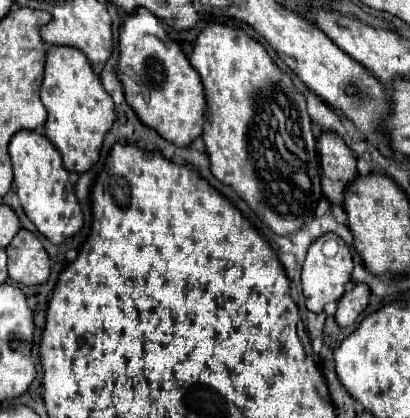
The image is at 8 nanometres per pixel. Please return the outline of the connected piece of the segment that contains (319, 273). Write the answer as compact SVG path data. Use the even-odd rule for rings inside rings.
M325 235L321 239L317 239L317 243L313 243L313 247L309 247L307 251L307 259L303 263L303 271L301 271L301 287L303 287L303 295L305 295L305 305L309 311L313 313L321 313L323 307L327 303L333 303L333 301L339 301L345 293L345 287L347 283L351 281L351 271L353 271L353 259L351 259L351 251L349 247L345 245L345 241L337 235ZM327 239L335 239L339 243L339 251L335 257L325 257L321 247Z

